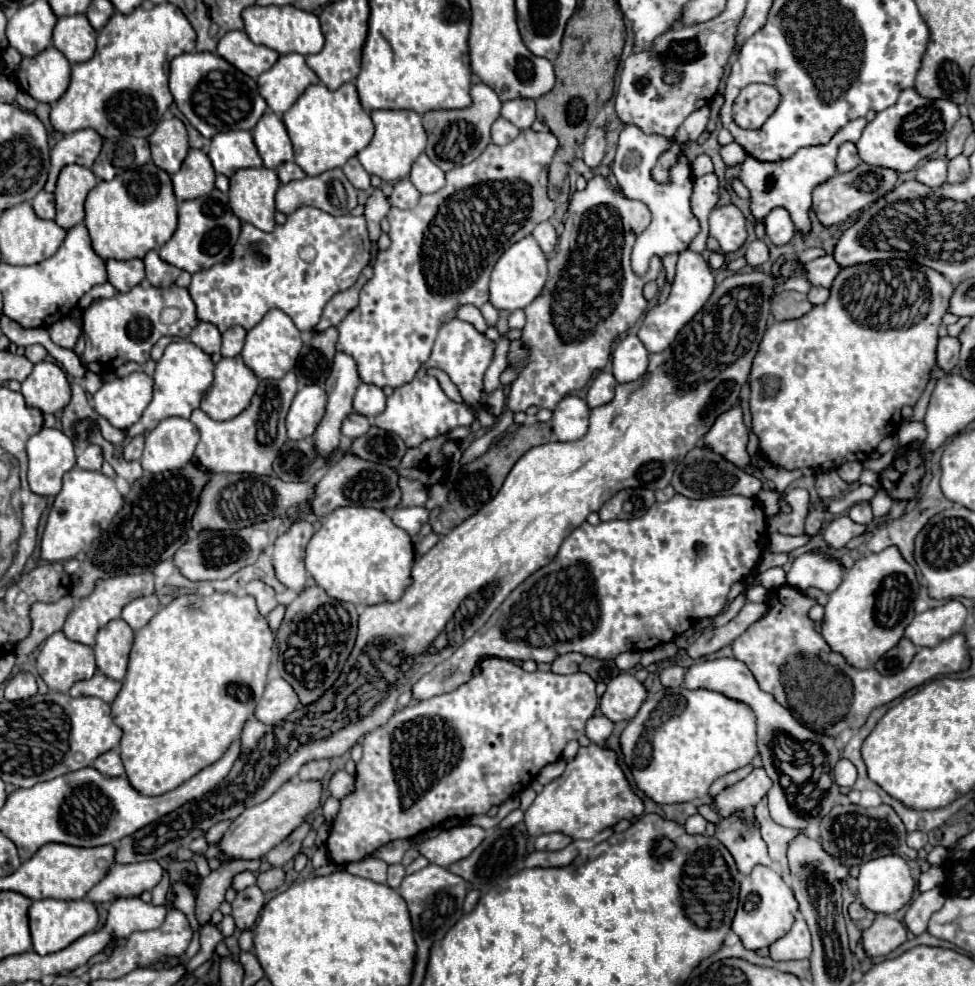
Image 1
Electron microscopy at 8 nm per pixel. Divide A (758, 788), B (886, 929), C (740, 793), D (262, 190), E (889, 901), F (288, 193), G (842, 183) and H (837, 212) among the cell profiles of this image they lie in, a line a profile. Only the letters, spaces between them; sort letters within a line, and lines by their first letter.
A C
B
D
E
F
G H

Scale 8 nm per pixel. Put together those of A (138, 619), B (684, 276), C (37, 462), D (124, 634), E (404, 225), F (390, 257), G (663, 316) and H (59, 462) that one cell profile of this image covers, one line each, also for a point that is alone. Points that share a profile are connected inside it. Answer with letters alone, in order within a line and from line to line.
A
B G
C H
D
E F

